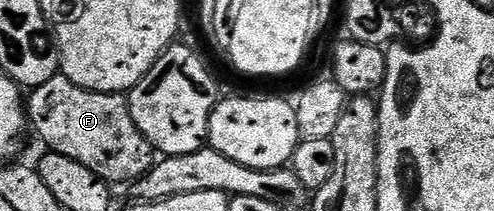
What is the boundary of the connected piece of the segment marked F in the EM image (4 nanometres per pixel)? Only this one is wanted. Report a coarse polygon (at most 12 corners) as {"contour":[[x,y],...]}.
{"contour":[[58,73],[31,88],[26,119],[110,185],[152,168],[123,94]]}

